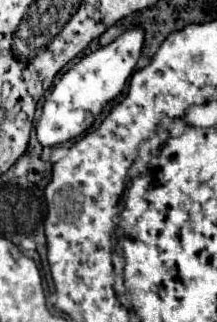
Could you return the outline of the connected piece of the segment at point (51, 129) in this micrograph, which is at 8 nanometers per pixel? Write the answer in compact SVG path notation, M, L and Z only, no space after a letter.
M133 28L129 32L123 32L109 46L95 50L93 54L81 58L73 68L69 68L47 96L43 104L43 114L35 126L37 140L41 142L41 146L57 146L89 130L103 112L103 108L123 92L125 82L133 74L141 56L141 46L143 30Z

